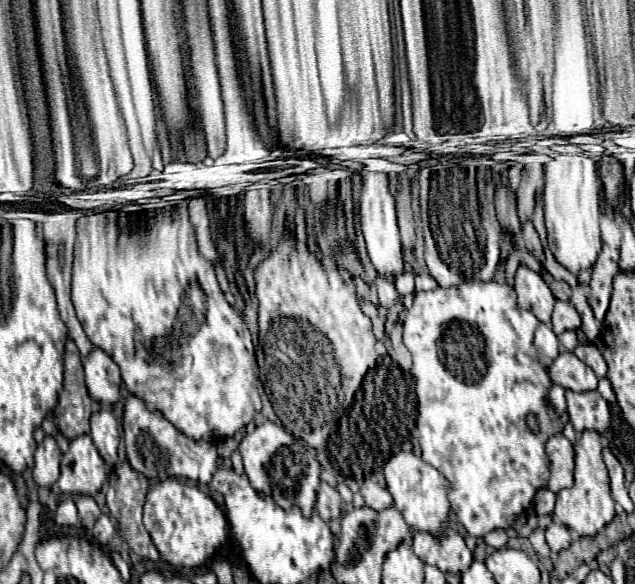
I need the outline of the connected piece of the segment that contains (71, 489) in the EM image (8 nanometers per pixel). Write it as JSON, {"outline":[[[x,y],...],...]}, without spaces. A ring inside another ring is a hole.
{"outline":[[[77,436],[61,456],[61,476],[51,486],[55,494],[95,496],[107,480],[105,460],[99,456],[91,436]]]}

